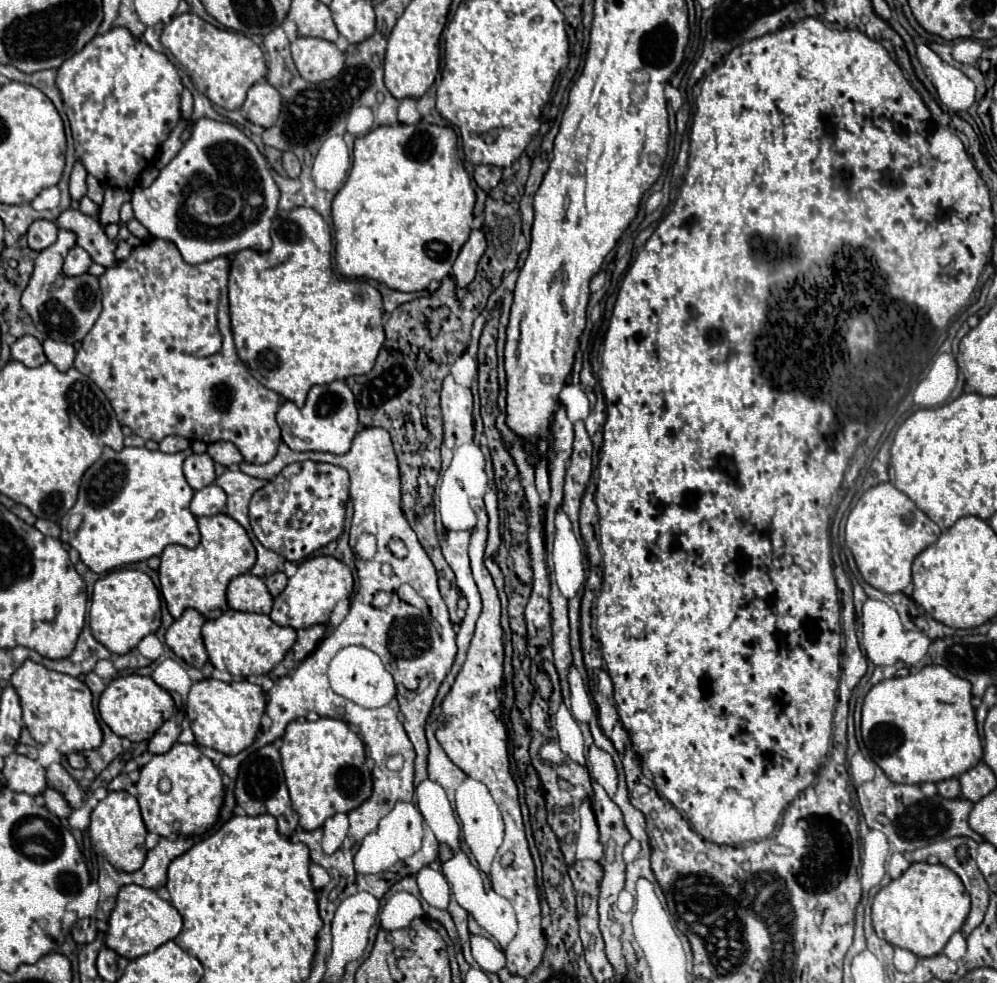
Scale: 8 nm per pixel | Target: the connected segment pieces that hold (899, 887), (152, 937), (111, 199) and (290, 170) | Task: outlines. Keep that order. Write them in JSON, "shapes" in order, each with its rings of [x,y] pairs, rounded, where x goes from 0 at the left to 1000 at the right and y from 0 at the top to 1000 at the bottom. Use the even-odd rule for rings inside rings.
{"shapes":[[[[915,879],[903,893],[883,903],[875,918],[875,938],[883,954],[895,962],[909,964],[919,973],[939,973],[951,954],[961,948],[973,928],[973,914],[963,893],[945,879]]],[[[128,899],[120,905],[116,924],[110,930],[108,940],[110,940],[110,944],[108,944],[108,952],[106,952],[106,962],[130,977],[134,977],[142,970],[154,968],[164,958],[175,956],[183,946],[183,934],[177,928],[177,924],[171,918],[162,916],[156,909],[156,905],[148,905],[148,903],[142,903],[136,899]]],[[[106,191],[106,199],[104,199],[104,208],[102,208],[102,216],[100,216],[100,226],[102,230],[110,228],[110,226],[116,226],[120,228],[120,222],[118,222],[118,216],[120,216],[120,210],[124,205],[130,203],[130,195],[128,193],[122,193],[122,191]]],[[[285,155],[283,157],[283,167],[285,167],[285,173],[287,173],[287,177],[291,181],[299,181],[299,177],[301,177],[301,165],[299,165],[299,161],[293,155]]]]}

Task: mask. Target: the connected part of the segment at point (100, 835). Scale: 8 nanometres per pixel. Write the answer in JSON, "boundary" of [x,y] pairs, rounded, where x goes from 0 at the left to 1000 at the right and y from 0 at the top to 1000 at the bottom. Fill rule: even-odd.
{"boundary":[[[110,806],[108,812],[100,814],[98,820],[92,824],[88,848],[90,848],[90,855],[92,855],[94,867],[102,869],[116,885],[136,887],[144,879],[144,873],[146,873],[146,867],[148,867],[146,861],[144,861],[146,842],[144,842],[142,830],[140,830],[138,816],[132,808]]]}

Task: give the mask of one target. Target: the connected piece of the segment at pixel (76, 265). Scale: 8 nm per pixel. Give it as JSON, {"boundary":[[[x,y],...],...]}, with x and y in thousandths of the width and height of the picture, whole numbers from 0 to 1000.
{"boundary":[[[74,250],[74,252],[70,252],[70,256],[68,256],[68,260],[66,260],[64,279],[68,279],[68,281],[80,281],[80,279],[88,277],[90,269],[92,269],[90,258],[88,258],[84,252]]]}

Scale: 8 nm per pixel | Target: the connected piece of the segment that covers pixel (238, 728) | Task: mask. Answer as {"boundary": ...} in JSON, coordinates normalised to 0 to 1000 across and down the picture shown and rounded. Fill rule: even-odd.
{"boundary":[[[215,690],[201,692],[193,696],[193,702],[187,712],[187,728],[197,749],[197,755],[207,761],[215,761],[223,767],[239,767],[257,753],[265,722],[267,722],[265,702],[249,692],[233,696]]]}

